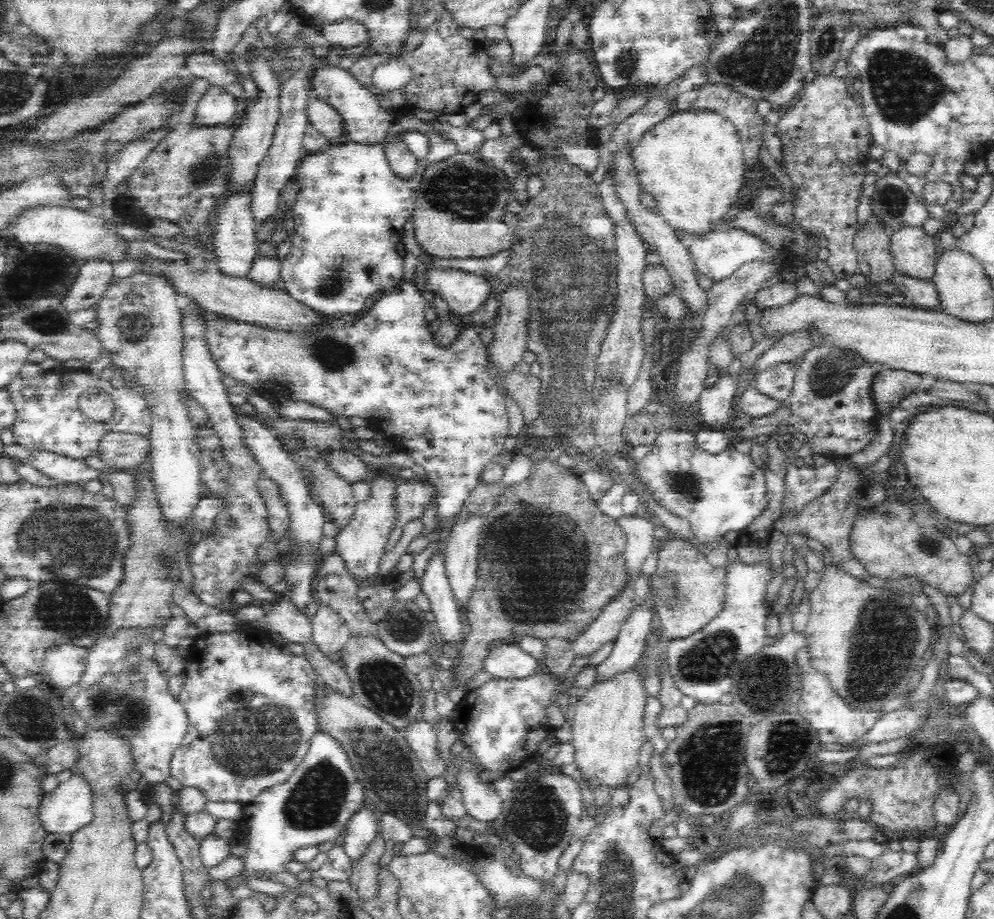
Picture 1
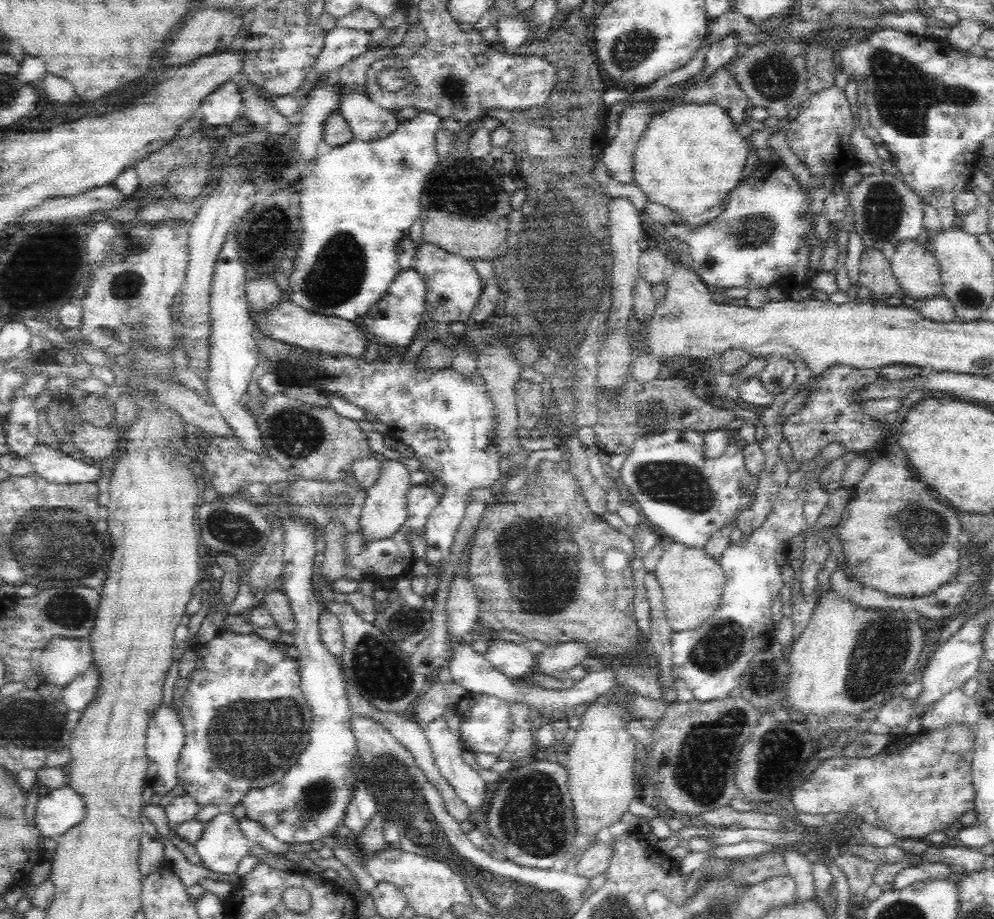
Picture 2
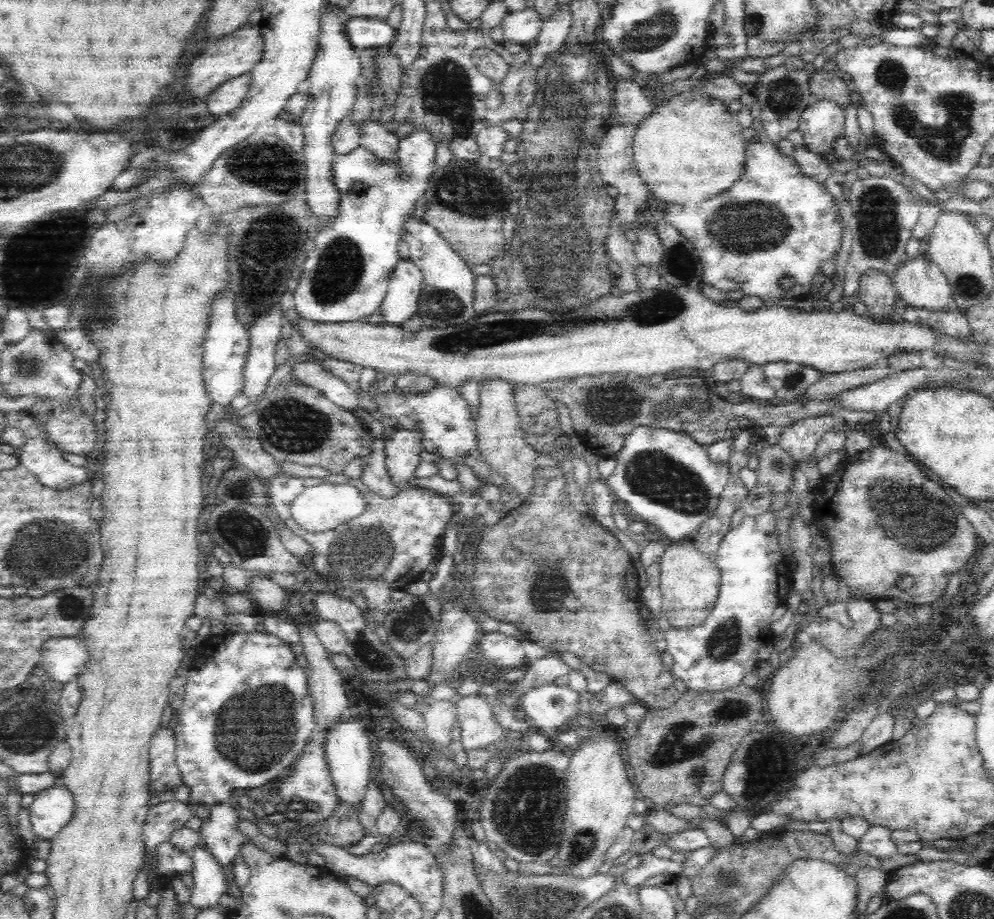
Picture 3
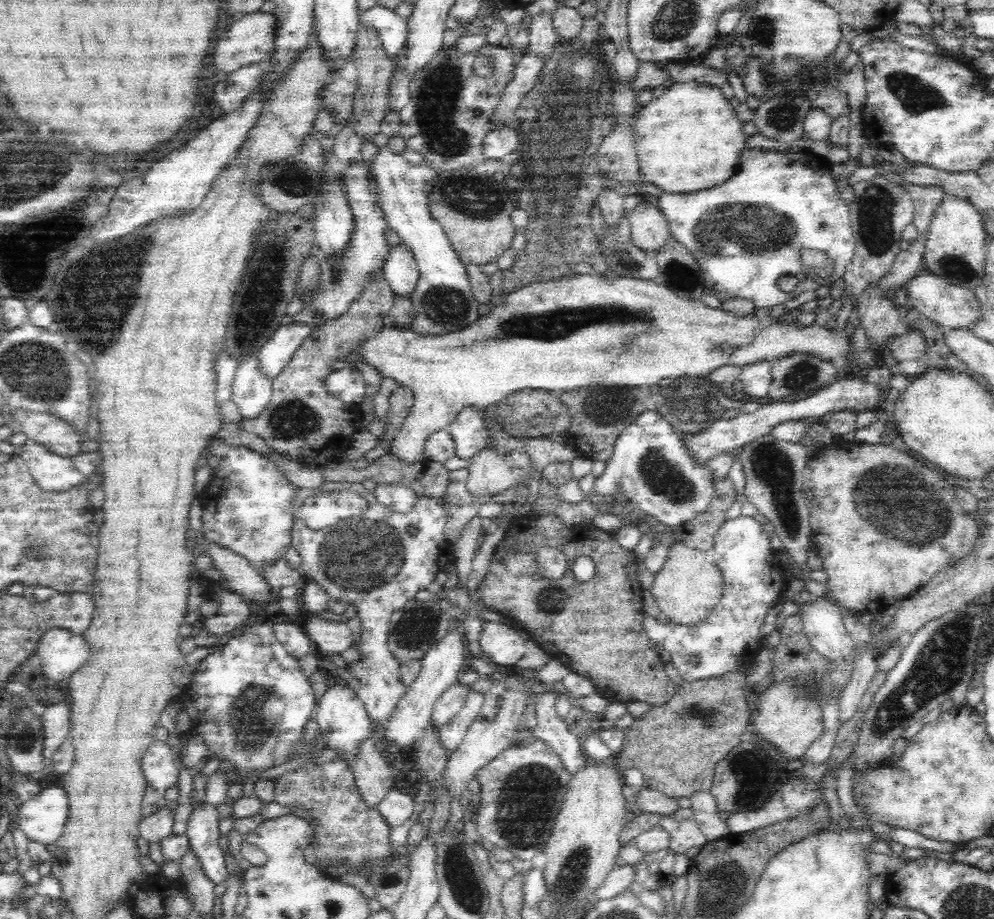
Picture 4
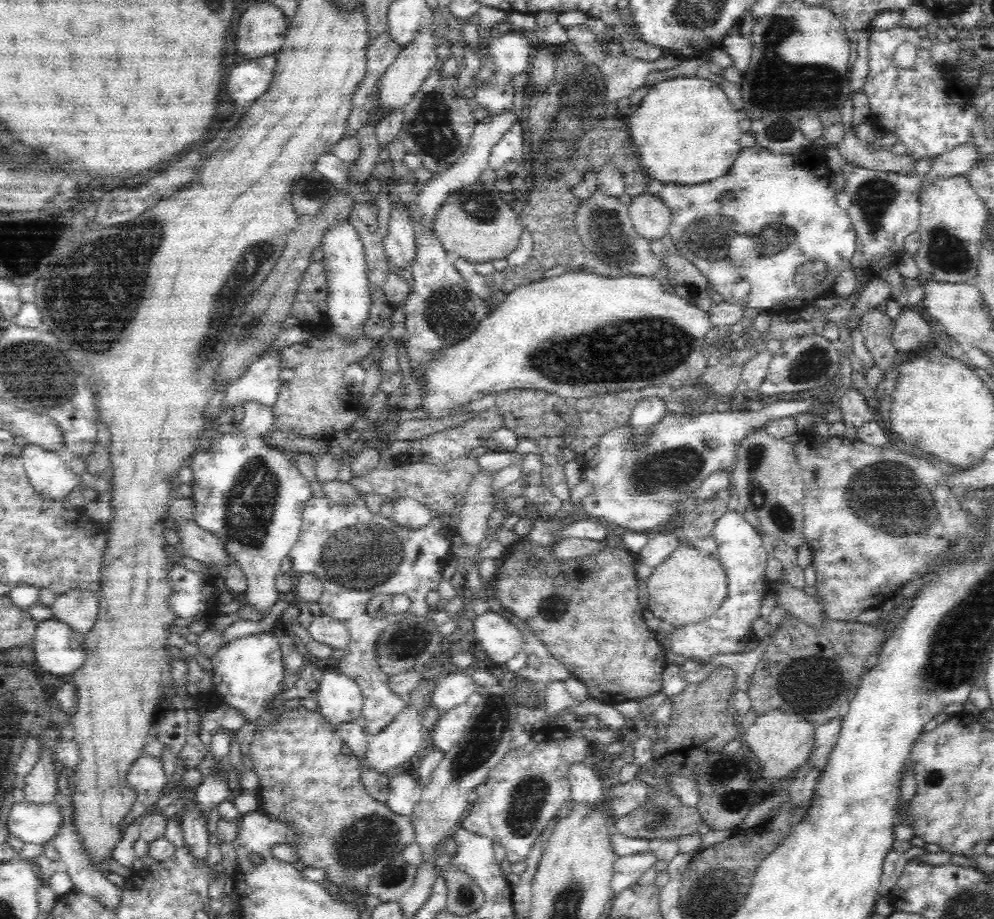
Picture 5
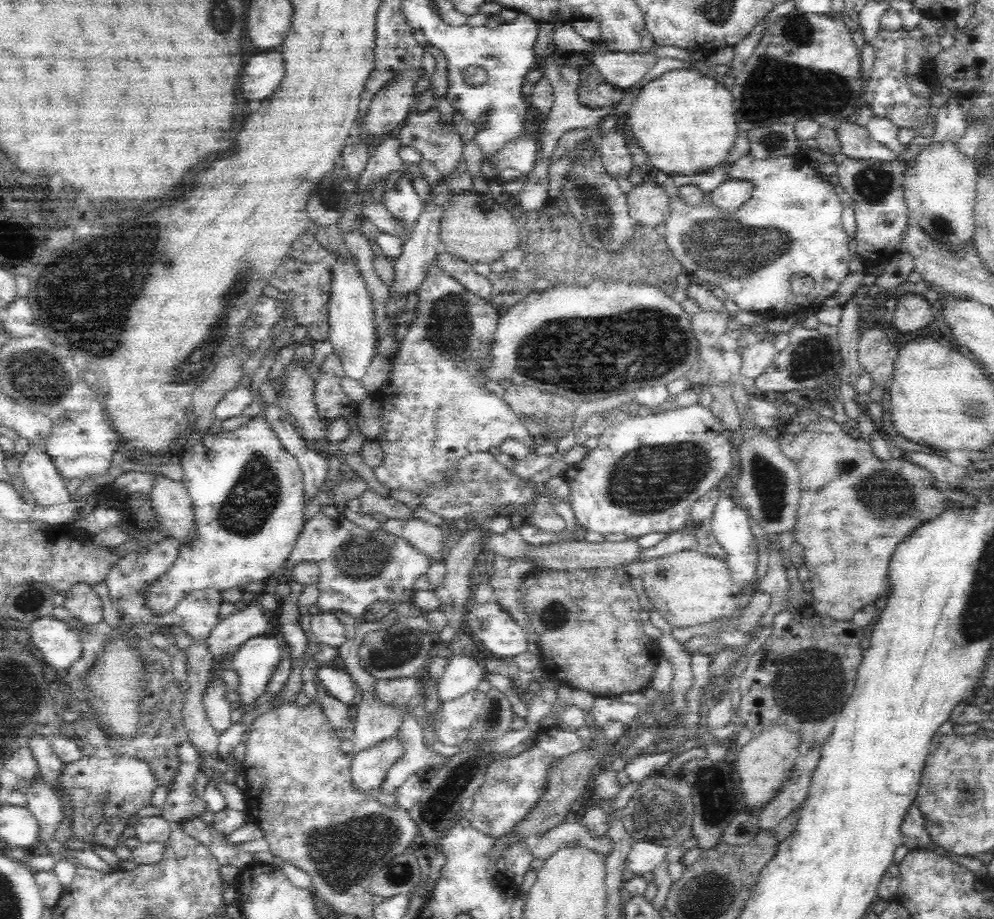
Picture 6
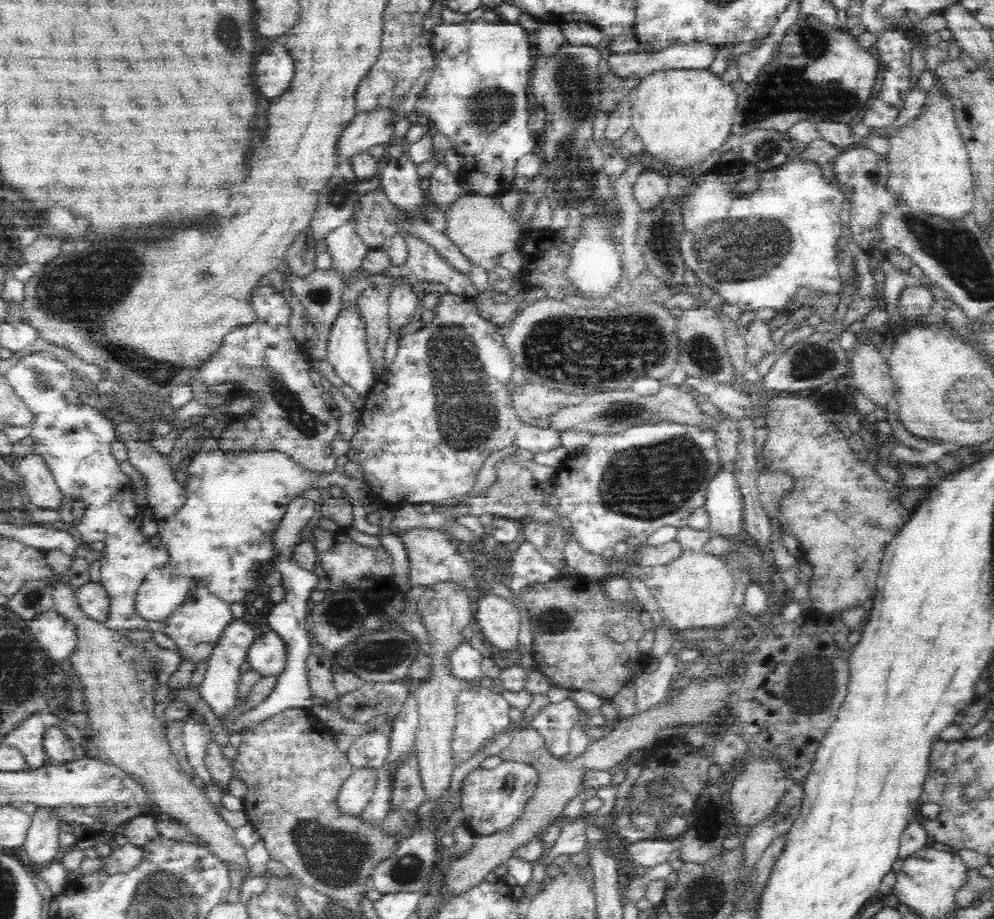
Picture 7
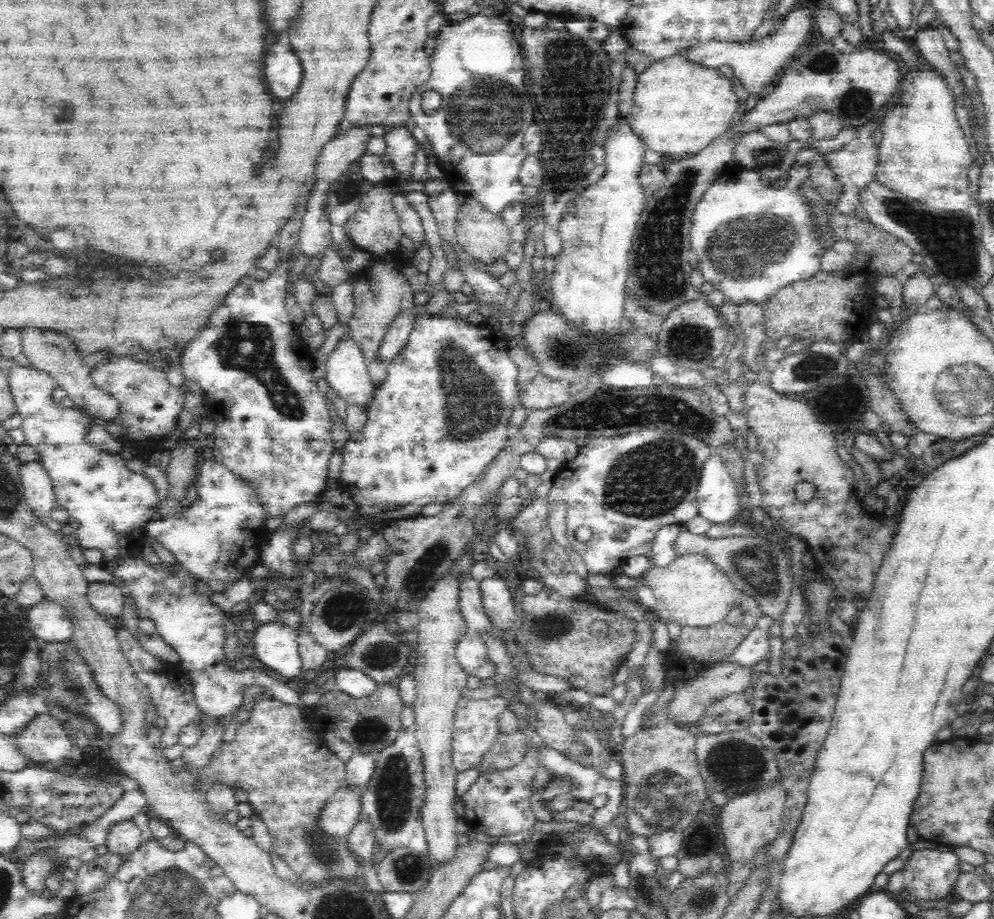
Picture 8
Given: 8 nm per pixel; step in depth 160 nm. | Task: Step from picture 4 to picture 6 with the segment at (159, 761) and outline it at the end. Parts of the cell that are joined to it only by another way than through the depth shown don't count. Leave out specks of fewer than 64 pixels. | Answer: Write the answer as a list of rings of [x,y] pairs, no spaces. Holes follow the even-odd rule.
[[[114,754],[107,758],[83,755],[76,762],[64,763],[56,782],[44,783],[57,792],[62,805],[70,806],[70,825],[75,839],[86,846],[97,845],[106,849],[118,845],[117,839],[127,828],[128,818],[151,805],[156,788],[148,763]]]

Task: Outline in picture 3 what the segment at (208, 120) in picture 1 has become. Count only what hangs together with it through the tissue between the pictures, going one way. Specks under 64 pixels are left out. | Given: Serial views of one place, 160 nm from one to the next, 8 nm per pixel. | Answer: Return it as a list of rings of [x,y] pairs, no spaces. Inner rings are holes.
[[[248,72],[221,83],[211,91],[208,95],[207,107],[214,118],[226,116],[240,106],[240,102],[248,92],[251,80],[251,73]]]

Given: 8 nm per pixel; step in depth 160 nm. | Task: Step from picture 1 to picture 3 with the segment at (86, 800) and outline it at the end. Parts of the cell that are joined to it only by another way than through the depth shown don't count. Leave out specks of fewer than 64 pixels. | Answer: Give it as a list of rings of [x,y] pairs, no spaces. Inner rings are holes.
[[[51,786],[34,794],[29,820],[36,839],[51,841],[73,818],[75,803],[66,787]]]

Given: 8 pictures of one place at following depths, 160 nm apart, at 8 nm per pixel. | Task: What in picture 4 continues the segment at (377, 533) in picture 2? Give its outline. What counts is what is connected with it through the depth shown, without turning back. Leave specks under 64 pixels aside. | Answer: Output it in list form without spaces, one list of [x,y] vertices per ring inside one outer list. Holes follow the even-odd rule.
[[[574,274],[574,276],[566,276],[566,278],[558,278],[552,282],[542,282],[542,284],[530,284],[530,286],[523,286],[514,290],[506,296],[506,300],[501,302],[498,306],[494,306],[488,314],[481,316],[477,322],[463,330],[452,332],[450,334],[442,334],[440,336],[432,336],[432,338],[424,338],[404,327],[388,328],[380,334],[370,336],[364,346],[360,347],[360,356],[364,359],[364,363],[368,363],[374,367],[382,376],[396,380],[401,386],[408,388],[413,393],[414,403],[412,409],[408,413],[401,431],[395,436],[393,446],[391,448],[392,454],[402,459],[407,463],[420,462],[424,460],[423,450],[426,444],[426,438],[433,432],[438,430],[447,429],[449,424],[452,424],[458,414],[467,408],[474,408],[475,410],[486,410],[493,407],[498,403],[516,392],[525,389],[542,390],[548,393],[574,392],[580,388],[590,388],[590,386],[630,386],[630,387],[644,387],[664,382],[664,380],[674,380],[682,377],[707,377],[709,374],[721,368],[722,366],[732,364],[740,367],[747,366],[754,362],[761,362],[768,360],[770,362],[776,361],[778,358],[783,358],[788,354],[812,354],[816,357],[834,359],[835,356],[845,355],[850,350],[850,340],[846,332],[834,330],[826,330],[826,328],[818,328],[818,326],[808,326],[808,328],[795,328],[793,322],[786,322],[786,324],[778,324],[780,313],[771,313],[764,320],[757,320],[755,316],[750,318],[735,318],[729,312],[726,312],[720,307],[711,308],[702,302],[702,300],[690,300],[680,298],[679,295],[674,294],[666,285],[661,285],[655,280],[642,280],[641,278],[628,278],[626,276],[617,276],[614,278],[600,278],[596,274]]]

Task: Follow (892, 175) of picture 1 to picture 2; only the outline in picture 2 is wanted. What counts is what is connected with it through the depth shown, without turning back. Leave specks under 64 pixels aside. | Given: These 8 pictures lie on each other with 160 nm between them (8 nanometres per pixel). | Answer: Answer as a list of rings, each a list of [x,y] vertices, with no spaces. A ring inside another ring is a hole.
[[[878,171],[862,177],[849,190],[848,197],[853,209],[855,232],[861,239],[864,251],[866,249],[880,250],[890,261],[899,244],[917,239],[924,228],[918,194],[891,174]]]

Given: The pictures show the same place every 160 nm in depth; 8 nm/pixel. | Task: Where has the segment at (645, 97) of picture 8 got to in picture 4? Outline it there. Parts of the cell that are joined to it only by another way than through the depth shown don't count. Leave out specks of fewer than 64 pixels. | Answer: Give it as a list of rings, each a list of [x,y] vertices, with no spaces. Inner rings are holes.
[[[688,80],[665,85],[646,106],[639,106],[633,125],[634,146],[642,180],[668,192],[688,193],[720,186],[736,172],[746,150],[742,123],[718,87]],[[642,199],[627,217],[631,239],[642,250],[655,253],[670,237],[670,223],[652,199]]]

